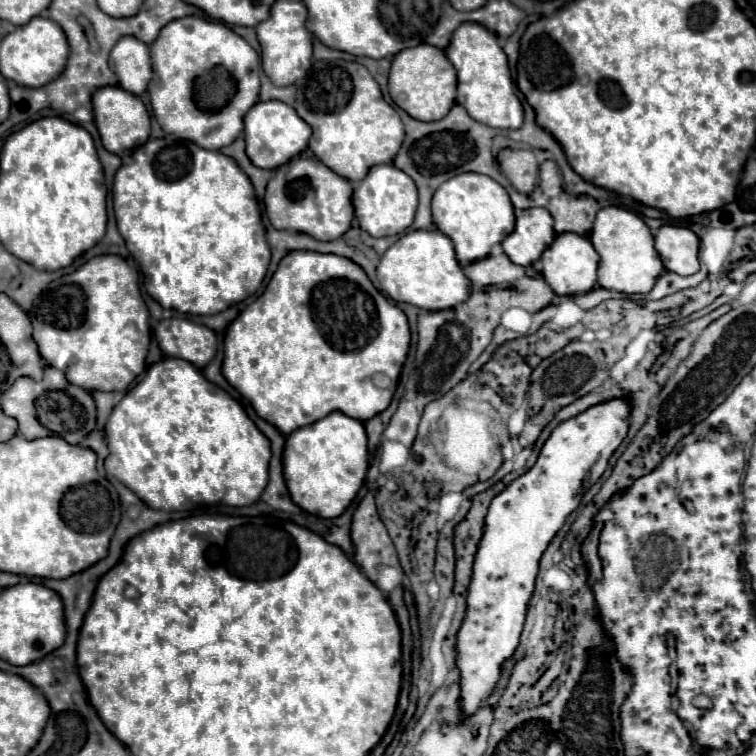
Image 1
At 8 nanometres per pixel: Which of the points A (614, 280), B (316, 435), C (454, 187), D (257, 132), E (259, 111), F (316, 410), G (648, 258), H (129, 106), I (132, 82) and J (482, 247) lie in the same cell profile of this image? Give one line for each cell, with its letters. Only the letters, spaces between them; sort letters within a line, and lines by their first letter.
A G
B
C J
D E
F
H
I

